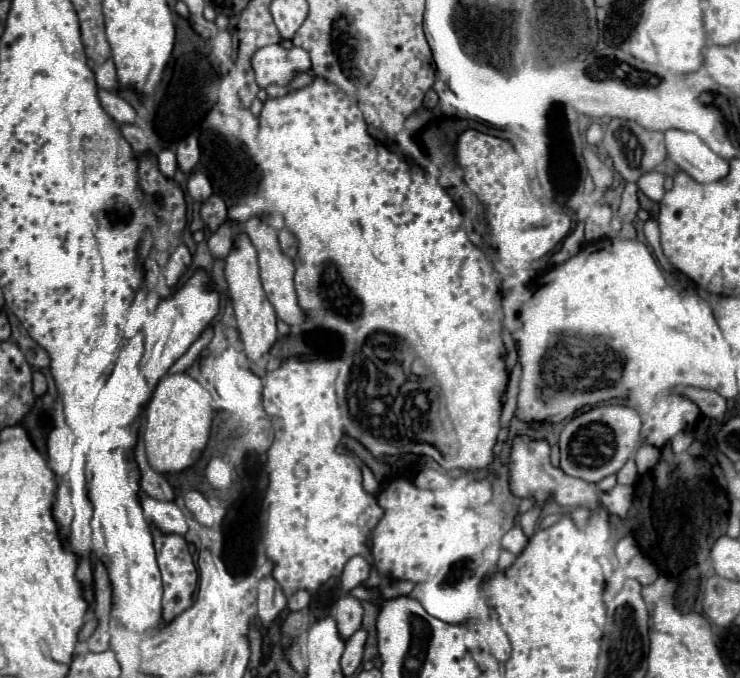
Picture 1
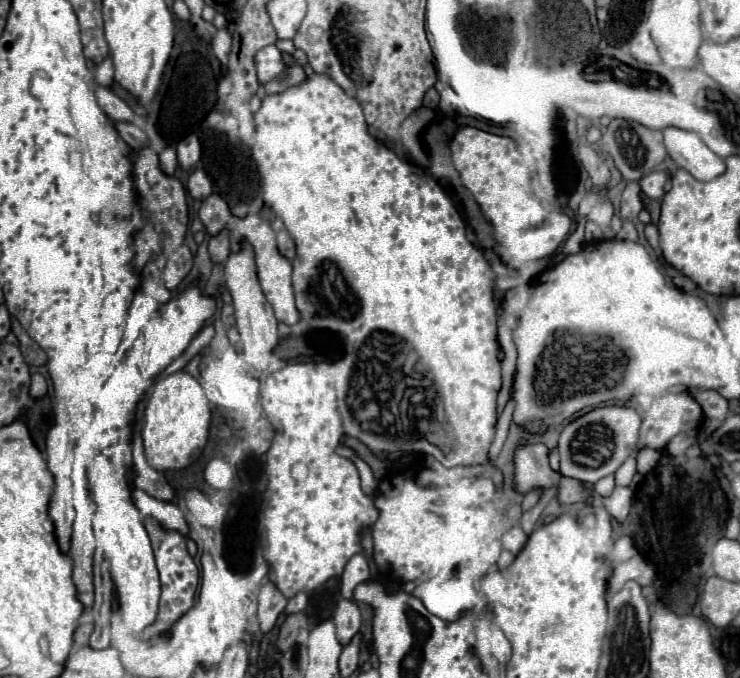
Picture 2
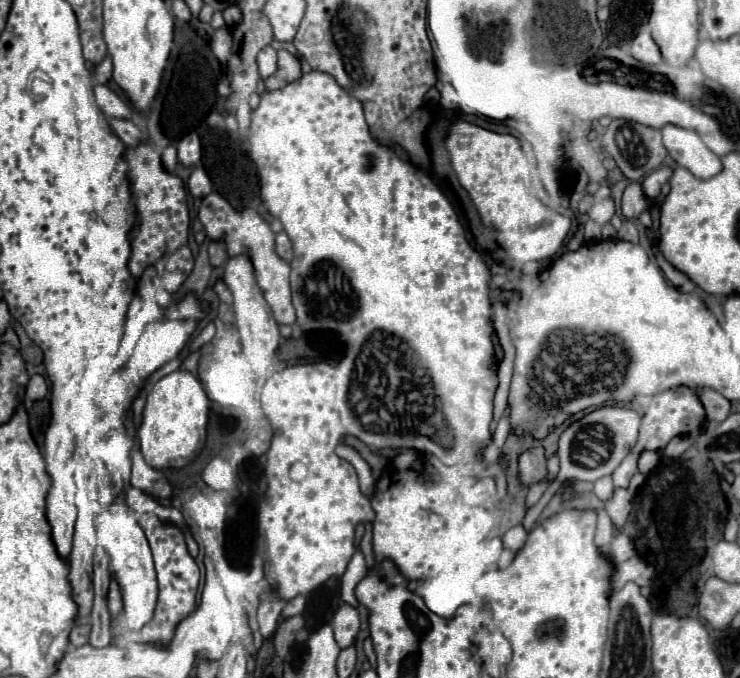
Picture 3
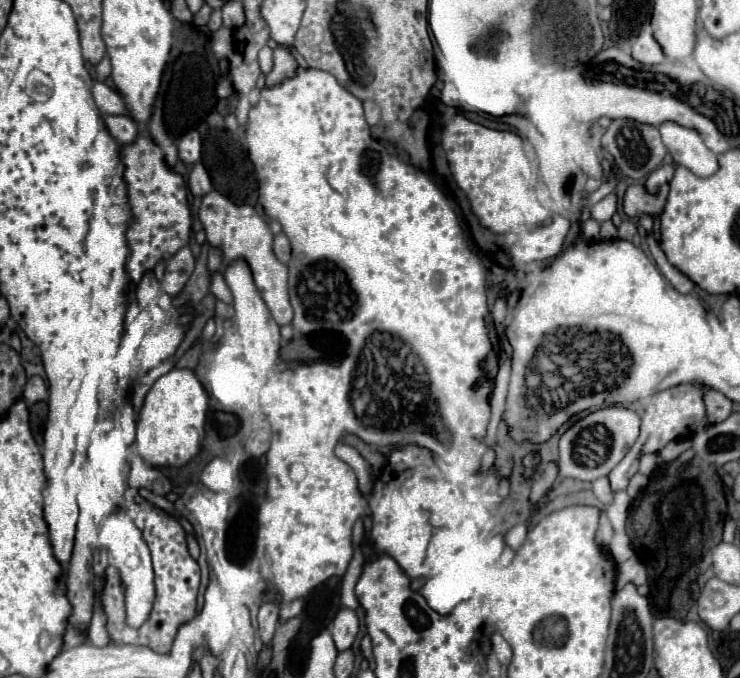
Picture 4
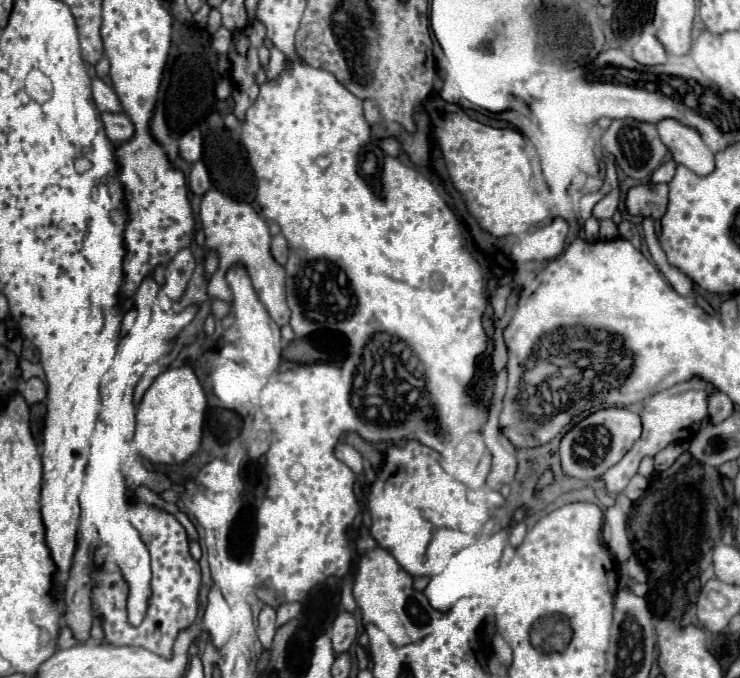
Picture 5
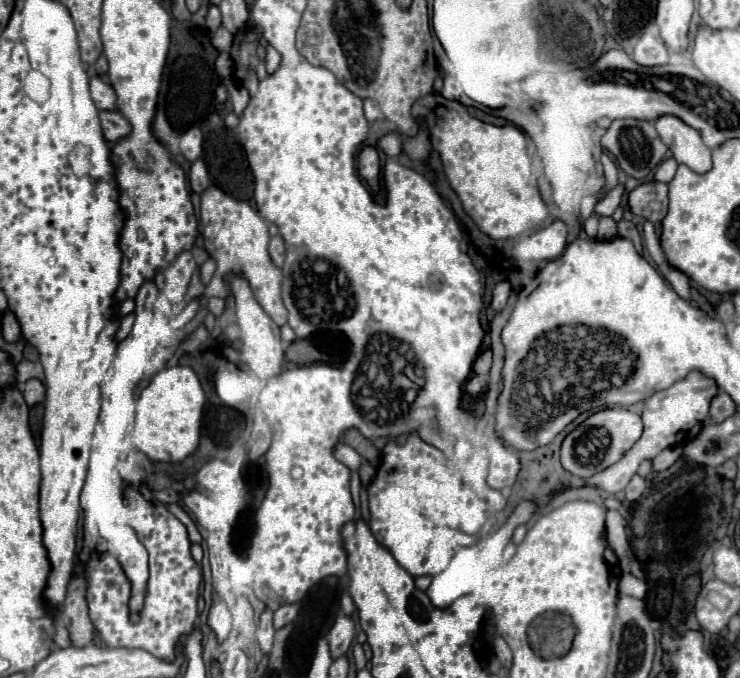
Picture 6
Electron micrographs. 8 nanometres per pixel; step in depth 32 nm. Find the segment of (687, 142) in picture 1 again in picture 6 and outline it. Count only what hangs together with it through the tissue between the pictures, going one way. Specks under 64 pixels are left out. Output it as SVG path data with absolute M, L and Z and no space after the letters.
M658 116L654 124L664 144L674 150L672 154L678 164L686 164L698 174L710 170L710 148L702 142L700 134L692 126L684 124L678 116Z

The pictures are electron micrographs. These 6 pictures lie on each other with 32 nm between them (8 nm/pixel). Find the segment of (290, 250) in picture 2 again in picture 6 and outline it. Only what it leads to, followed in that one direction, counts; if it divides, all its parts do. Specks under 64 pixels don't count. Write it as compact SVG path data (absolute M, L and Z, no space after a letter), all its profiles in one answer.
M274 236L274 238L270 240L268 252L270 252L272 262L280 268L280 266L284 264L284 242L282 242L282 238L280 238L280 236Z

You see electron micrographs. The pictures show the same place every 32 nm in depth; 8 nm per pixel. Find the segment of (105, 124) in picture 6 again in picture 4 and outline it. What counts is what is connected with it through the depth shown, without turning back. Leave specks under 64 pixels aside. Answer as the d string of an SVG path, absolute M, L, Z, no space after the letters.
M104 116L104 122L110 136L118 144L130 144L138 134L138 128L130 116Z

